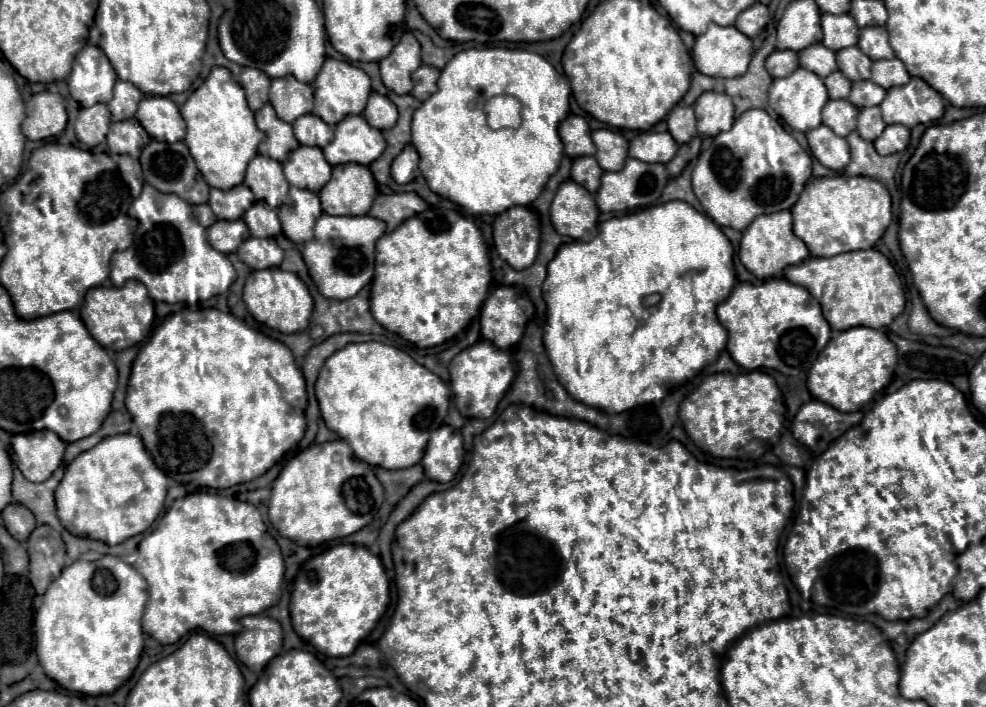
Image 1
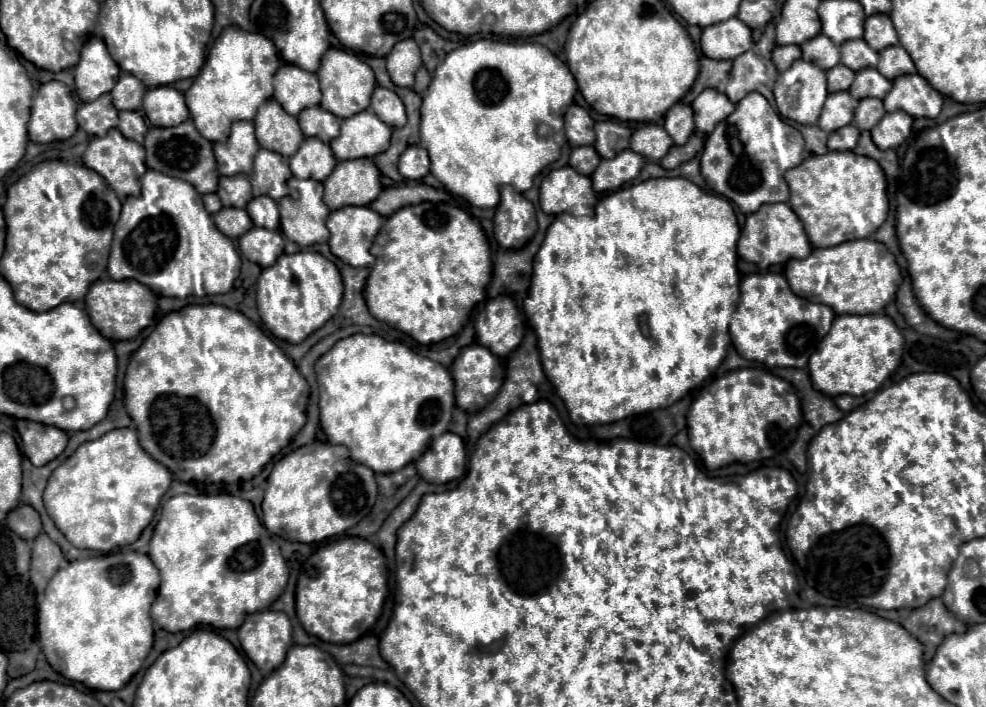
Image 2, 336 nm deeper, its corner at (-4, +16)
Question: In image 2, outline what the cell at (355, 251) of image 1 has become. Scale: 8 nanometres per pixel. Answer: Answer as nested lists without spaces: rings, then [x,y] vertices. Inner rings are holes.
[[[347,206],[333,210],[327,218],[327,228],[331,232],[331,252],[349,266],[371,266],[375,258],[369,248],[381,224],[383,218],[367,206]]]

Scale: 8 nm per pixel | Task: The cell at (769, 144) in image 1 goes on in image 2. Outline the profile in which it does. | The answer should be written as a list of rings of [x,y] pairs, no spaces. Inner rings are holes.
[[[759,92],[747,94],[731,116],[717,124],[705,142],[700,169],[714,193],[731,200],[741,212],[751,214],[761,204],[787,202],[789,188],[783,180],[787,168],[795,168],[805,158],[805,140],[801,132],[779,118]]]

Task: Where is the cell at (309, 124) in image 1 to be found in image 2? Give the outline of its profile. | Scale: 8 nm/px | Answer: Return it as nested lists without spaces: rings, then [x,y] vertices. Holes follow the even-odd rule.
[[[311,106],[311,108],[305,108],[299,116],[299,126],[303,128],[303,134],[305,136],[315,136],[323,142],[331,142],[335,136],[339,136],[339,124],[341,120],[323,110],[321,106]]]

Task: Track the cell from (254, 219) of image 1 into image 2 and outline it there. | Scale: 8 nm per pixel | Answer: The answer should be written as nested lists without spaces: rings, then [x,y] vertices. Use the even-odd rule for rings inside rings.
[[[257,196],[257,198],[253,198],[247,204],[245,210],[251,216],[255,226],[271,228],[271,230],[279,228],[279,208],[277,208],[277,202],[271,200],[269,196]]]

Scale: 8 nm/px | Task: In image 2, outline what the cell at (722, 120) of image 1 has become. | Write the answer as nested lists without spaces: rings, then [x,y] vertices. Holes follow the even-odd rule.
[[[705,88],[695,100],[693,100],[693,112],[695,112],[695,126],[697,130],[711,134],[715,126],[725,120],[735,110],[735,104],[727,100],[725,94],[717,92],[715,88]]]

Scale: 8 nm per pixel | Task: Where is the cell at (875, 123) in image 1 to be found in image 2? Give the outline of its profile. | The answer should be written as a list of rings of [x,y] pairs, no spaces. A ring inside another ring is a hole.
[[[863,98],[855,110],[855,126],[859,130],[871,130],[885,116],[883,100],[879,98]]]

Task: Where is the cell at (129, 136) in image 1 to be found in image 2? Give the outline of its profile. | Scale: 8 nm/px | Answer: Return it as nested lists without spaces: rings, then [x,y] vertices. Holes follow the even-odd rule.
[[[119,112],[119,126],[121,134],[125,138],[131,138],[135,142],[143,142],[145,132],[147,132],[147,124],[141,112]]]

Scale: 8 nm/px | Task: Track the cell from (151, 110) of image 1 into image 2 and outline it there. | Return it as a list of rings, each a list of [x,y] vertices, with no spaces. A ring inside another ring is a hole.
[[[157,86],[147,90],[143,98],[143,110],[149,122],[161,128],[171,128],[183,120],[189,120],[191,116],[187,112],[185,96],[171,86]]]

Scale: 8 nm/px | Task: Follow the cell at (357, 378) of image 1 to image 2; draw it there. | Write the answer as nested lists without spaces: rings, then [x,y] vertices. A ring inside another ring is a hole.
[[[353,334],[349,338],[339,340],[327,354],[323,354],[317,362],[315,362],[315,372],[317,372],[317,382],[319,382],[319,410],[321,410],[321,428],[327,434],[327,440],[331,444],[345,444],[351,450],[351,458],[359,464],[367,464],[371,470],[375,472],[395,472],[401,470],[405,464],[415,462],[425,450],[427,444],[435,438],[441,436],[449,422],[451,422],[451,410],[455,406],[455,384],[453,378],[449,374],[449,370],[445,366],[441,366],[439,362],[433,362],[425,356],[419,356],[417,352],[413,352],[409,346],[401,344],[401,342],[389,342],[381,336],[375,334]]]

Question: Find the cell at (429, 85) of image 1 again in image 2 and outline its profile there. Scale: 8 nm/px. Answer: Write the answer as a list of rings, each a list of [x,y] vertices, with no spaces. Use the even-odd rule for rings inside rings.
[[[419,68],[419,72],[415,74],[415,86],[413,86],[413,90],[417,92],[417,94],[421,94],[423,90],[427,90],[427,86],[429,86],[429,82],[431,82],[431,76],[429,76],[429,72],[427,72],[427,68]]]

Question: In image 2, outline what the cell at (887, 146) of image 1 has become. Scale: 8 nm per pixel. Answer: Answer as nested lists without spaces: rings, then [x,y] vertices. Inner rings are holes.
[[[903,110],[889,112],[871,130],[871,136],[873,136],[873,142],[881,150],[897,148],[911,134],[911,126],[913,126],[913,118],[909,114],[905,114]]]

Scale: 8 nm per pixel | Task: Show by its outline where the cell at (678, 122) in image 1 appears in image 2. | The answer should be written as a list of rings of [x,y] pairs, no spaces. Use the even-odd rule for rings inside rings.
[[[677,102],[665,116],[665,130],[673,138],[675,144],[685,144],[687,138],[695,132],[693,108],[689,104]]]

